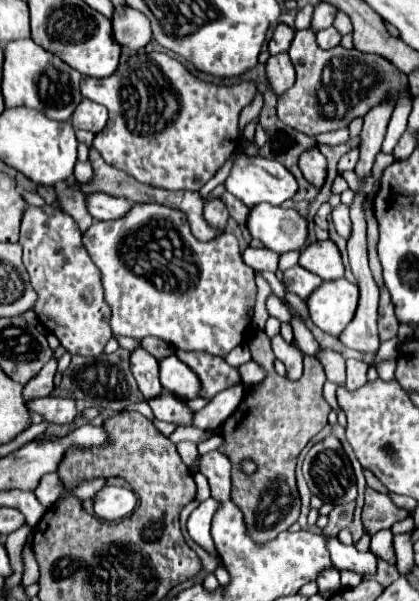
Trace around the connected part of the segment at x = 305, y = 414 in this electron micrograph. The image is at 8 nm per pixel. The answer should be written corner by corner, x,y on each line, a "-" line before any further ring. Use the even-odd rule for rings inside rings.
256,330
250,336
248,348
252,352
252,360
268,372
268,378
258,388
246,392
246,398
224,422
224,444
220,446
220,452
224,452
232,462
232,500
244,514
248,536
254,542
264,544
276,538
282,530
288,530
298,520
300,496
294,478
296,460
308,440
328,424
328,414
332,408
322,396
326,374
316,358
308,358
304,354
304,374
300,380
290,382
274,372
274,352
268,336
262,330
-
244,458
252,458
258,464
256,474
246,476
238,470

